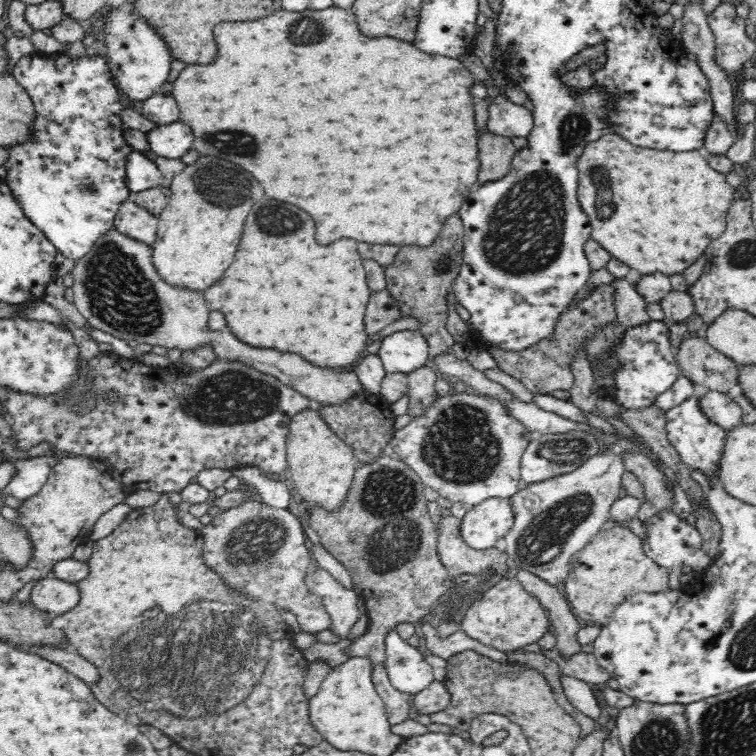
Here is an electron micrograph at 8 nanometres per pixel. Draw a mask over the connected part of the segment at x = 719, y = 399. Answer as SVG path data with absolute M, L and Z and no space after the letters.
M710 390L698 400L700 411L723 429L742 425L743 411L730 396L721 391Z

